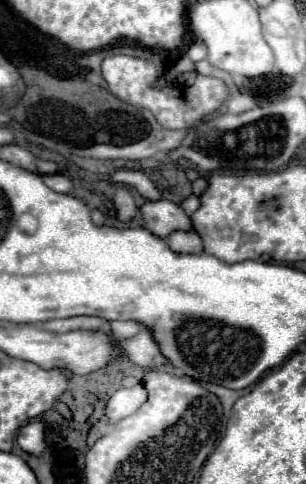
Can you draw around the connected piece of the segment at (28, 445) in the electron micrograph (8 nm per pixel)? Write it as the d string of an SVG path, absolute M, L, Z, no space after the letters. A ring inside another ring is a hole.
M33 421L33 423L23 425L23 427L19 429L17 443L19 443L19 447L21 447L23 451L27 451L27 453L33 453L33 455L43 453L43 449L47 447L45 437L43 437L43 423Z

